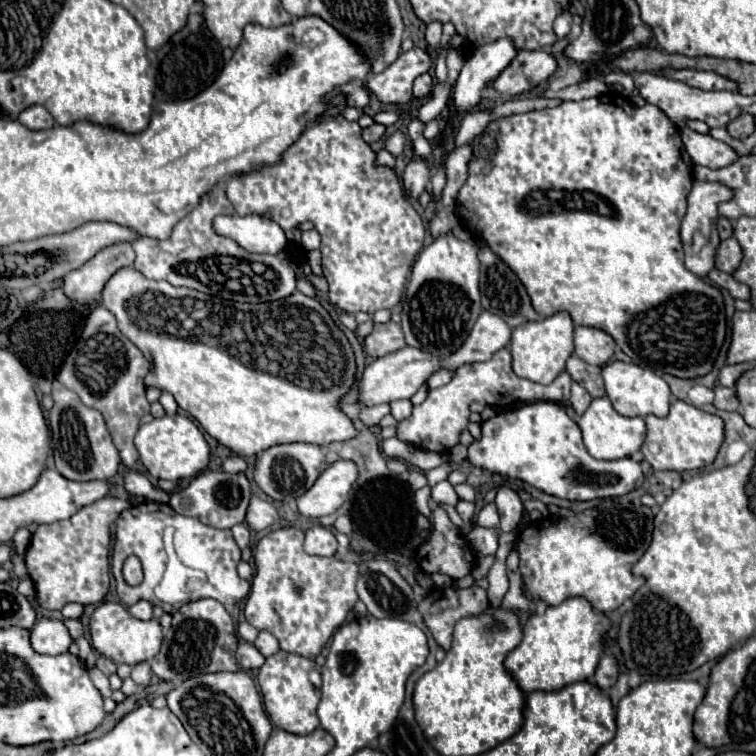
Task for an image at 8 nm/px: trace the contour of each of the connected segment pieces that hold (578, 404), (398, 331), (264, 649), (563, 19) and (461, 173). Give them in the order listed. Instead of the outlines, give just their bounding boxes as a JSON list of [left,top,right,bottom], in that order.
[[570,382,592,414],[364,322,406,358],[254,630,280,656],[554,12,572,38],[442,142,474,206]]

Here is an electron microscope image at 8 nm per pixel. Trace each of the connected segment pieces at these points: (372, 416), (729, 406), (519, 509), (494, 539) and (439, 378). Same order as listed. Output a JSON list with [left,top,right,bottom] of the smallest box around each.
[[360,404,390,426],[714,386,740,410],[494,486,524,532],[466,526,498,558],[428,370,454,390]]

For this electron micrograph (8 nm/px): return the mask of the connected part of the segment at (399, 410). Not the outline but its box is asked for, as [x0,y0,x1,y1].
[392,400,412,422]

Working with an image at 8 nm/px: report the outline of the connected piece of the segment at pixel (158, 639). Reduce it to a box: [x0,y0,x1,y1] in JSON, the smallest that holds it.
[88,602,162,666]

